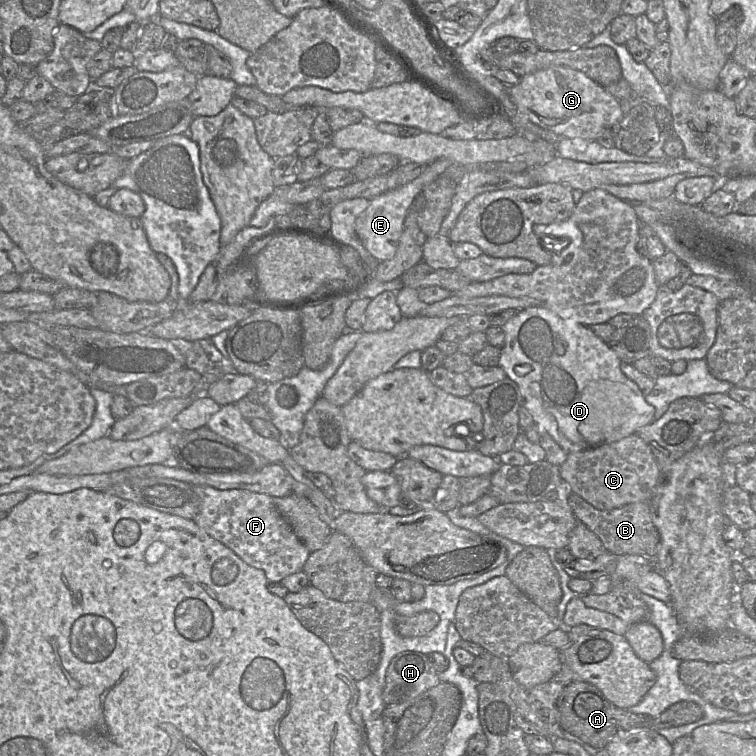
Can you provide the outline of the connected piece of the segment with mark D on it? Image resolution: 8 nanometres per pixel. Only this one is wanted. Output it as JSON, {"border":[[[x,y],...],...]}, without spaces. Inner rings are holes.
{"border":[[[539,305],[518,311],[502,329],[505,341],[499,366],[518,385],[523,406],[533,417],[534,424],[546,431],[567,453],[616,442],[655,421],[655,408],[647,403],[638,385],[623,374],[620,358],[589,326],[563,319]]]}

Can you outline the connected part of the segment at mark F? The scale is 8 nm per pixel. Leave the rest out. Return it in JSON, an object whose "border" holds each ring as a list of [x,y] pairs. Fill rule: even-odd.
{"border":[[[197,485],[194,488],[200,498],[200,510],[193,519],[196,524],[208,535],[234,551],[245,563],[262,570],[268,582],[281,582],[285,577],[303,570],[310,552],[280,514],[271,496],[244,489],[219,490]]]}

